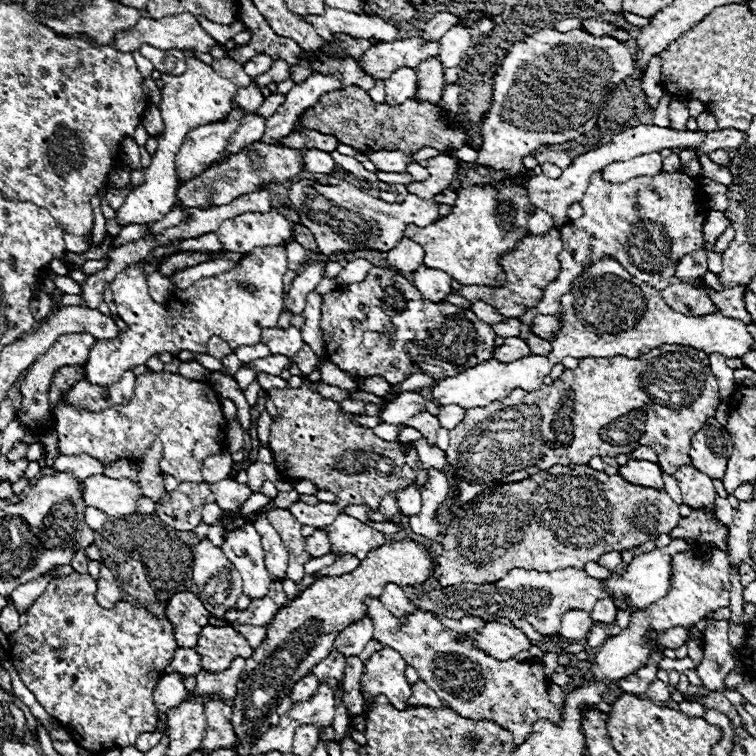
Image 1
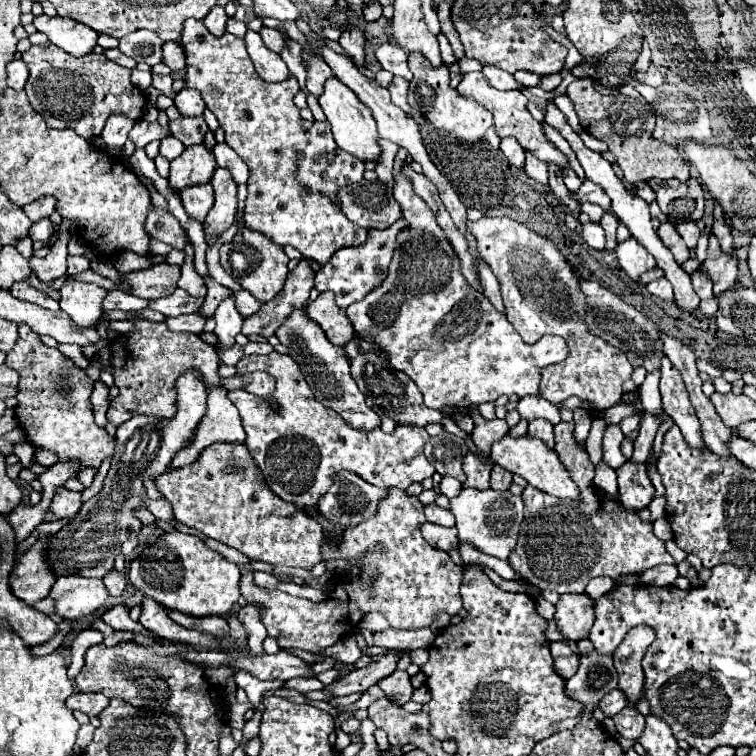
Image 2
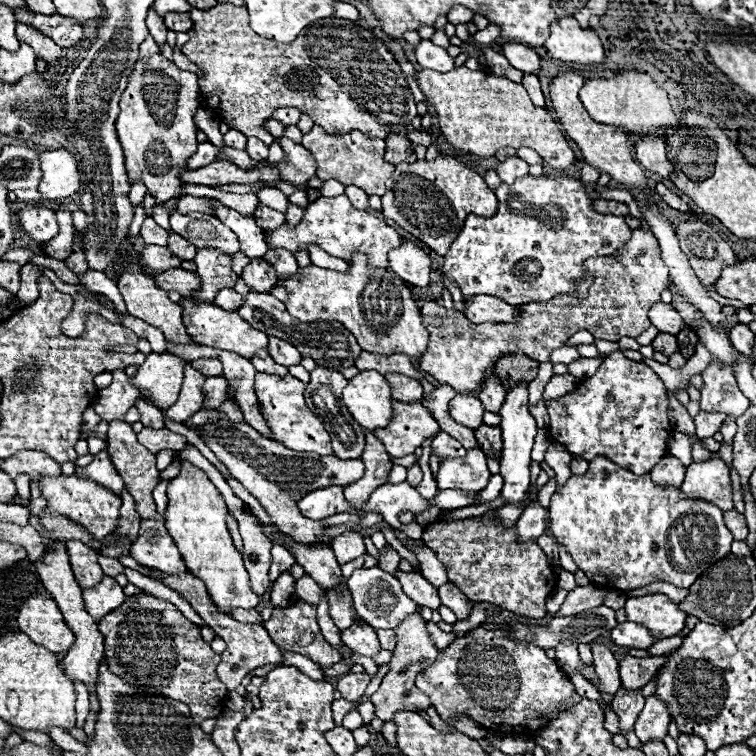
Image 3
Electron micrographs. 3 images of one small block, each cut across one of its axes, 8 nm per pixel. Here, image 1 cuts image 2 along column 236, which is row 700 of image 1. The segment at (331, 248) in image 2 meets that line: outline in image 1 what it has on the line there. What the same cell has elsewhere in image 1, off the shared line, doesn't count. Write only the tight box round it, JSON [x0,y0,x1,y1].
[8,574,178,752]

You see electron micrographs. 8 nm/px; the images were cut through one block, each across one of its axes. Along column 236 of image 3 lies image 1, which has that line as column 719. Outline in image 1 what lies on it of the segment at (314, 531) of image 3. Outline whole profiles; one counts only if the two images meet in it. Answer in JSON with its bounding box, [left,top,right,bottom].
[690,418,732,480]

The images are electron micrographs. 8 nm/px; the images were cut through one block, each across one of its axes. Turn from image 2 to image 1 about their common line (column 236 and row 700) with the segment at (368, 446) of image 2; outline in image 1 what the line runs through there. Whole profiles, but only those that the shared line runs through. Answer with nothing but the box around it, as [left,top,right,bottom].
[360,646,412,714]

